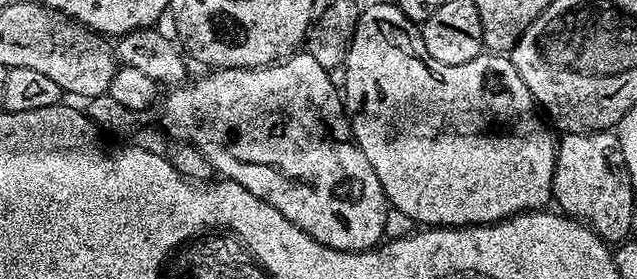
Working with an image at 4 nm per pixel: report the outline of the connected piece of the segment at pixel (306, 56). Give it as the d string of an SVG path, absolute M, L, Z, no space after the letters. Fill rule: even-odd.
M298 50L293 55L278 60L275 64L265 65L264 68L219 68L206 71L206 73L202 80L190 79L170 91L173 93L165 100L165 113L161 116L162 126L171 135L178 136L178 141L192 144L201 153L206 165L218 172L216 174L218 177L234 180L236 184L243 186L251 194L255 194L255 198L275 206L275 210L279 210L279 214L283 214L287 222L309 233L311 238L315 238L315 242L340 252L365 252L374 247L375 242L380 241L377 239L385 232L385 208L387 209L385 191L379 182L379 174L371 170L371 162L367 162L363 150L359 150L356 140L353 139L353 130L349 126L343 96L331 82L330 69L319 66L319 62L315 62L315 58L311 58L309 52Z

